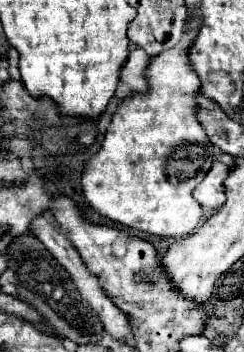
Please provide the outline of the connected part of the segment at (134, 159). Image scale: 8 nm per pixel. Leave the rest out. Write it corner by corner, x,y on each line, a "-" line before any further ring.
199,17
187,25
175,49
151,59
147,93
123,97
97,153
83,169
83,195
99,215
159,237
183,237
195,231
203,211
191,191
213,165
215,147
197,119
201,81
187,61
195,29

